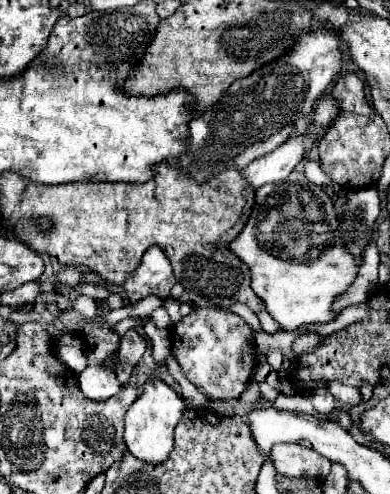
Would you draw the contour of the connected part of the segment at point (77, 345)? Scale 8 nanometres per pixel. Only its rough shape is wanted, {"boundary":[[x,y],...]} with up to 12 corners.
{"boundary":[[59,334],[55,350],[73,372],[87,366],[77,334]]}

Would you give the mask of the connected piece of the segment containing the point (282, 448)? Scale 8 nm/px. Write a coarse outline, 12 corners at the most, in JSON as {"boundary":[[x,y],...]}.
{"boundary":[[301,444],[269,452],[283,476],[325,478],[331,462]]}

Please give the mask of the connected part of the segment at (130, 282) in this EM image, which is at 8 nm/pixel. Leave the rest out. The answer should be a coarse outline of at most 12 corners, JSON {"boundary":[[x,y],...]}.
{"boundary":[[153,246],[125,280],[125,298],[135,304],[161,298],[177,280],[167,256]]}

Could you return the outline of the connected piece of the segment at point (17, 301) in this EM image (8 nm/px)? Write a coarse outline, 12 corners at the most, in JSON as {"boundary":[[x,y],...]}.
{"boundary":[[37,282],[23,284],[13,292],[1,294],[1,304],[19,308],[35,302],[39,296]]}

